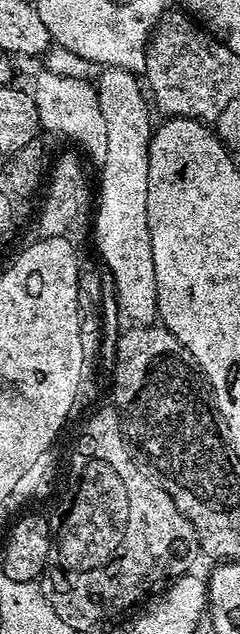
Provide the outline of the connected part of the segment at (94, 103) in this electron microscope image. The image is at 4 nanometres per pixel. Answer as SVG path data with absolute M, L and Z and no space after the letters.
M41 71L36 80L36 88L31 89L32 97L38 106L38 118L43 131L50 128L60 129L70 136L76 137L78 146L99 157L106 150L106 122L102 118L102 106L98 106L98 94L88 80L78 78L62 78L62 74Z

